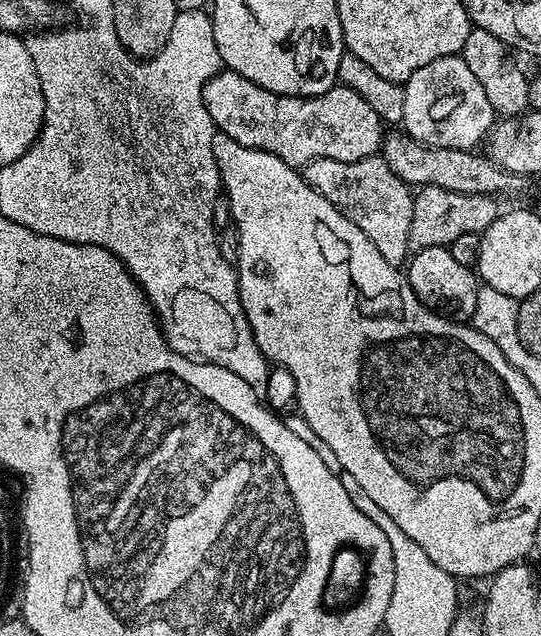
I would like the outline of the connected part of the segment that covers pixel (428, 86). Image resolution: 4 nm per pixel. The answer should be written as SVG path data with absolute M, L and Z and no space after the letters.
M461 55L445 56L422 66L406 81L404 90L404 118L401 125L408 136L416 138L422 144L472 150L489 137L490 130L496 123L496 113L492 102L488 102L488 94L484 94L484 86L477 81L476 74L472 73Z

